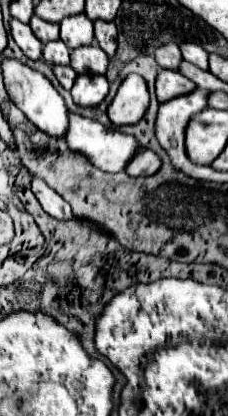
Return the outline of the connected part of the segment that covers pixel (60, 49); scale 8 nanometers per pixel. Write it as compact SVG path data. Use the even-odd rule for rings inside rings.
M50 41L44 45L44 59L50 65L70 65L70 51L62 41Z

